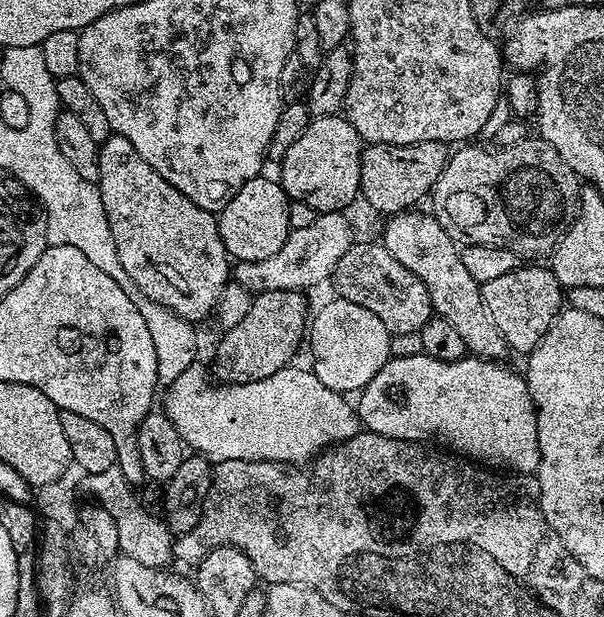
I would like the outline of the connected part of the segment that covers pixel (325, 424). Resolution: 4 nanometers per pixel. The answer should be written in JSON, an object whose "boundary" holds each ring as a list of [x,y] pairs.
{"boundary":[[[200,365],[191,366],[168,385],[163,413],[169,418],[171,425],[179,429],[179,437],[185,442],[186,448],[210,461],[262,459],[304,464],[320,455],[326,447],[349,438],[351,433],[358,430],[359,420],[354,404],[348,403],[344,394],[323,385],[312,369],[305,368],[304,371],[297,366],[290,365],[279,369],[279,373],[263,377],[263,381],[222,384],[211,381],[210,372],[206,368],[205,372]]]}

